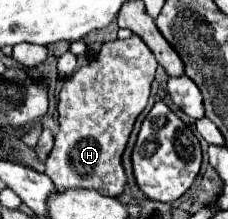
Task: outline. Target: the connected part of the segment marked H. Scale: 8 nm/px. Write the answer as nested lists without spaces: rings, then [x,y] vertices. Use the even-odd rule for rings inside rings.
[[[132,35],[128,39],[104,43],[96,53],[96,59],[74,71],[70,77],[58,75],[58,79],[64,79],[58,95],[60,131],[44,171],[58,191],[94,189],[108,197],[124,193],[128,179],[122,167],[122,153],[136,117],[148,103],[156,67],[156,57],[148,45],[138,35]],[[110,91],[116,91],[116,109]]]

